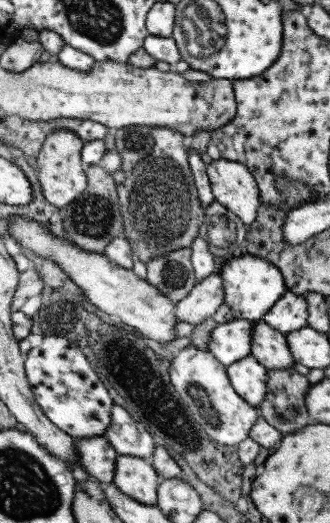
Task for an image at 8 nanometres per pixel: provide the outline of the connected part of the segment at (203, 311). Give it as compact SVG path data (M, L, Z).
M219 274L207 275L205 279L194 283L179 301L175 302L175 317L195 326L209 319L223 303L223 280Z

